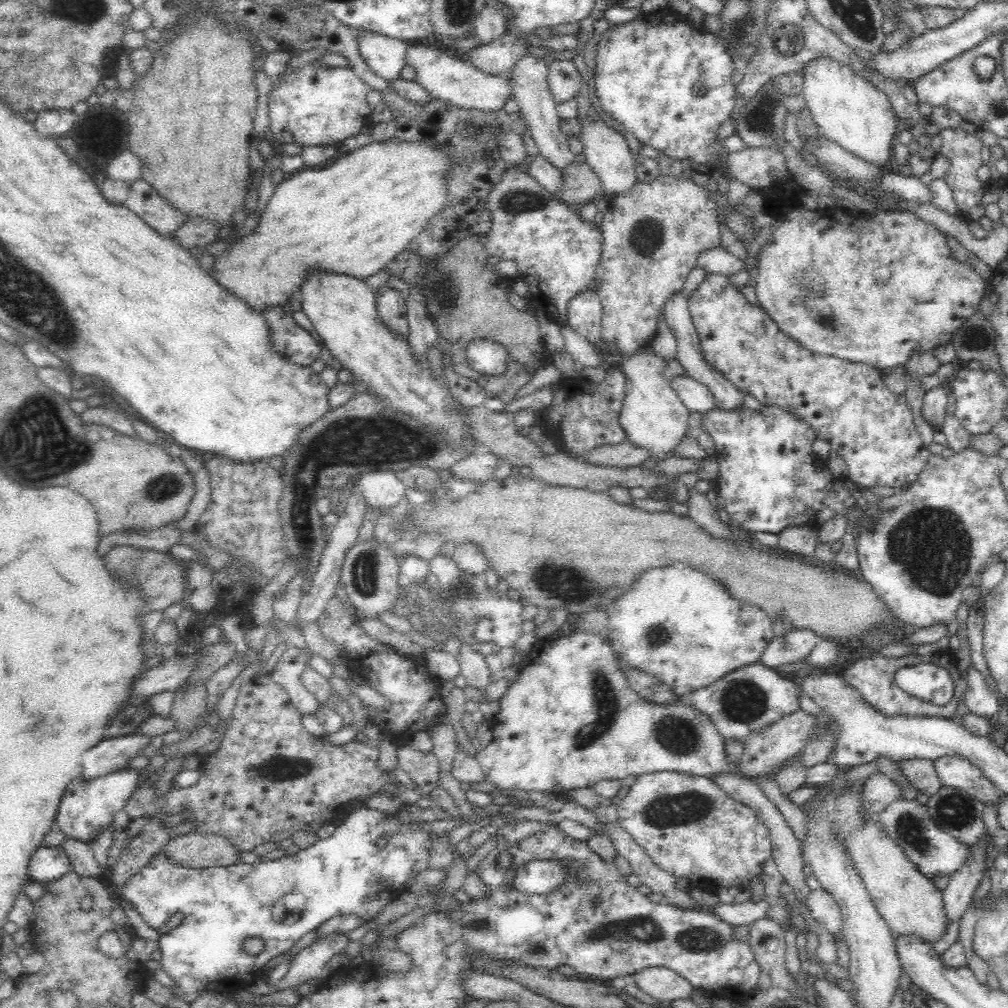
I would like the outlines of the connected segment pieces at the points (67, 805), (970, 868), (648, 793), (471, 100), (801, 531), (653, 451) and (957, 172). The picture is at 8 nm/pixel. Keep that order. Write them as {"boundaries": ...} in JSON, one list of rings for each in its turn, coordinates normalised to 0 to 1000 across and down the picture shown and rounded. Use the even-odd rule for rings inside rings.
{"boundaries":[[[[123,762],[93,774],[79,775],[74,772],[66,778],[62,788],[54,815],[66,831],[87,837],[96,833],[112,817],[113,809],[123,802],[131,784],[136,780],[137,768],[135,763]]],[[[974,829],[972,835],[970,835],[968,839],[964,840],[964,849],[962,849],[960,857],[958,857],[954,863],[950,864],[950,867],[946,867],[946,869],[942,870],[940,880],[936,884],[936,897],[938,909],[938,913],[939,913],[939,923],[938,924],[938,927],[940,925],[940,922],[944,917],[951,915],[954,909],[958,906],[958,902],[961,901],[961,898],[965,893],[968,881],[975,873],[974,867],[977,862],[978,845],[973,833]]],[[[657,765],[647,768],[638,768],[631,771],[630,776],[625,780],[622,789],[610,796],[612,801],[613,815],[616,820],[633,836],[633,838],[641,845],[641,848],[651,857],[656,863],[670,872],[681,871],[684,874],[684,879],[688,882],[699,882],[703,884],[713,884],[718,881],[732,880],[738,881],[742,879],[748,869],[755,869],[759,856],[766,851],[767,838],[762,820],[753,813],[752,809],[740,798],[730,795],[716,784],[704,771],[701,770],[687,770],[679,768],[675,765]]],[[[407,45],[401,54],[403,64],[411,67],[409,79],[419,84],[429,97],[438,98],[450,105],[474,109],[496,109],[504,97],[509,97],[508,88],[501,76],[474,69],[457,55],[427,48],[423,45]]],[[[786,521],[774,526],[772,532],[773,537],[770,541],[772,544],[794,552],[805,552],[808,549],[808,540],[813,533],[813,527],[811,523]]],[[[647,345],[633,347],[614,362],[622,376],[619,403],[614,412],[615,423],[622,432],[621,438],[644,447],[644,462],[665,454],[675,437],[686,427],[686,409],[677,402],[672,390],[659,375],[661,364],[661,357],[651,353]]],[[[953,126],[933,128],[932,135],[935,136],[935,145],[931,153],[942,159],[942,169],[936,179],[943,187],[951,211],[959,218],[968,218],[976,212],[976,205],[972,204],[972,196],[978,192],[978,183],[972,181],[969,175],[970,168],[975,164],[980,164],[984,159],[982,148],[976,144],[973,137],[966,132],[958,131]]]]}

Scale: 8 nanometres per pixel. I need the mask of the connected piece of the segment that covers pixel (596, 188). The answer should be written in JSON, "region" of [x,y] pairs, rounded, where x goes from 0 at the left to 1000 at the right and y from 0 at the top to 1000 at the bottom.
{"region":[[[567,162],[565,167],[560,167],[557,171],[560,182],[558,188],[552,193],[563,203],[573,207],[581,201],[589,200],[596,192],[595,179],[583,162]]]}

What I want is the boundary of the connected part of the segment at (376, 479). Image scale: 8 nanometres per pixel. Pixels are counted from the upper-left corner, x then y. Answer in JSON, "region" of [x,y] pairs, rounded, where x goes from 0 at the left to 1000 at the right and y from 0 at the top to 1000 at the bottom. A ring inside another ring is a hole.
{"region":[[[369,467],[349,476],[350,483],[358,486],[367,503],[386,506],[403,495],[403,482],[391,467]],[[402,493],[402,495],[401,495]]]}

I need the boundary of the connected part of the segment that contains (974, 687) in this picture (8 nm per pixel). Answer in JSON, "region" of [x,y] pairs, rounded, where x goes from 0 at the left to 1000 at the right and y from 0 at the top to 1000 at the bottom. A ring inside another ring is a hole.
{"region":[[[965,660],[959,665],[959,681],[956,685],[956,696],[966,708],[979,711],[984,715],[989,710],[993,700],[986,684],[978,678],[976,670]]]}

